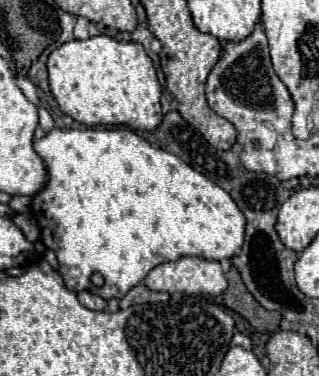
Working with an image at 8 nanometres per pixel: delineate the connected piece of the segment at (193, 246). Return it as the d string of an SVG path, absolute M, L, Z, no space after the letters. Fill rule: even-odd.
M51 129L45 137L35 139L33 141L35 151L39 153L39 157L43 159L45 167L47 167L47 185L37 191L33 195L33 203L31 203L31 211L33 217L37 219L39 227L41 227L41 241L45 243L47 249L55 251L57 261L59 261L59 273L63 277L63 283L69 291L79 293L79 291L89 291L95 293L103 299L121 299L125 297L125 293L129 289L133 289L135 285L139 285L145 275L167 261L177 261L179 257L201 257L201 259L209 259L209 261L221 261L221 259L231 259L235 255L241 253L241 245L243 245L243 235L245 235L245 217L239 211L239 207L235 205L235 201L231 199L231 195L227 191L223 191L219 185L215 185L213 181L209 181L207 177L203 177L201 173L197 173L193 167L189 167L187 163L183 163L177 155L167 153L163 149L153 149L143 137L136 134L131 129ZM93 273L101 273L105 277L105 285L103 287L95 287L89 279Z

